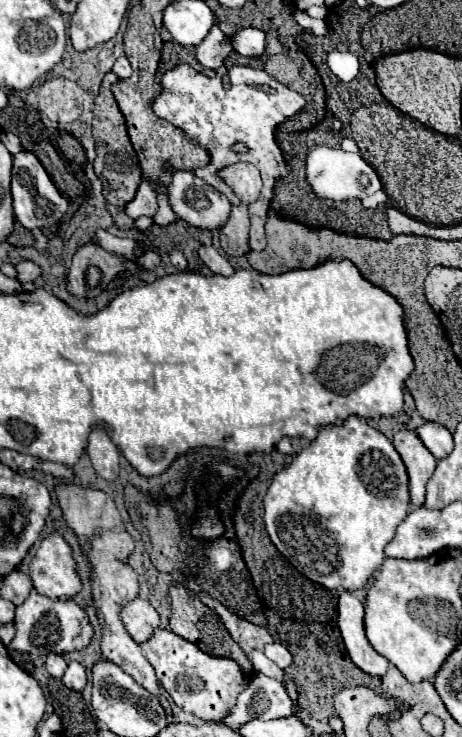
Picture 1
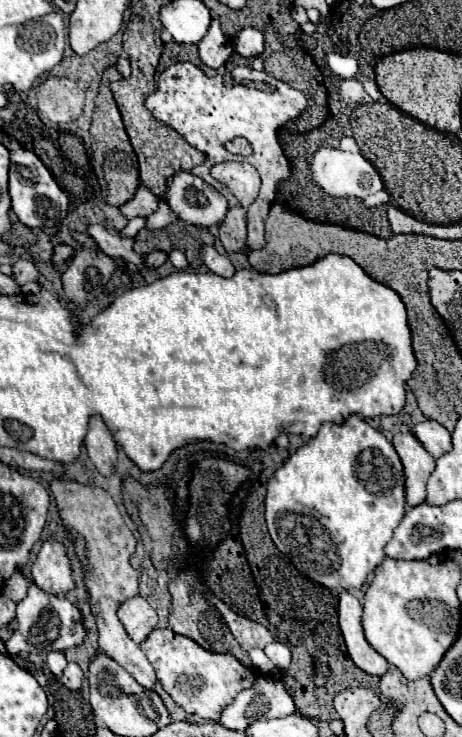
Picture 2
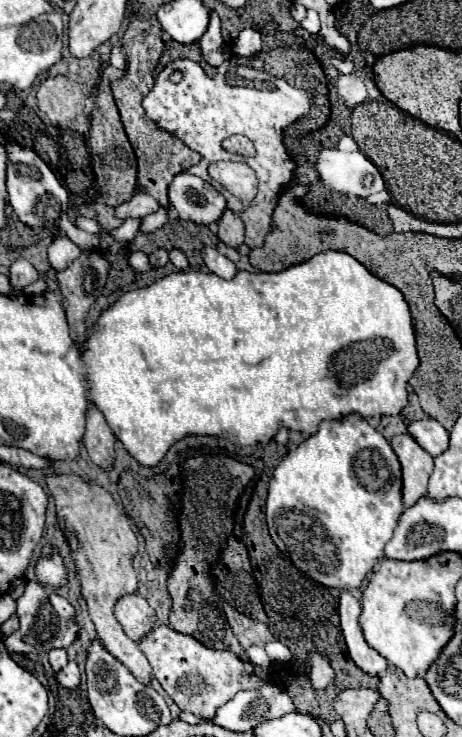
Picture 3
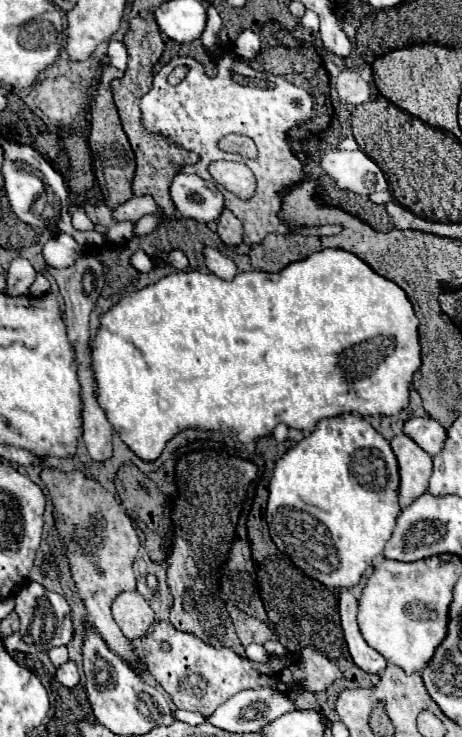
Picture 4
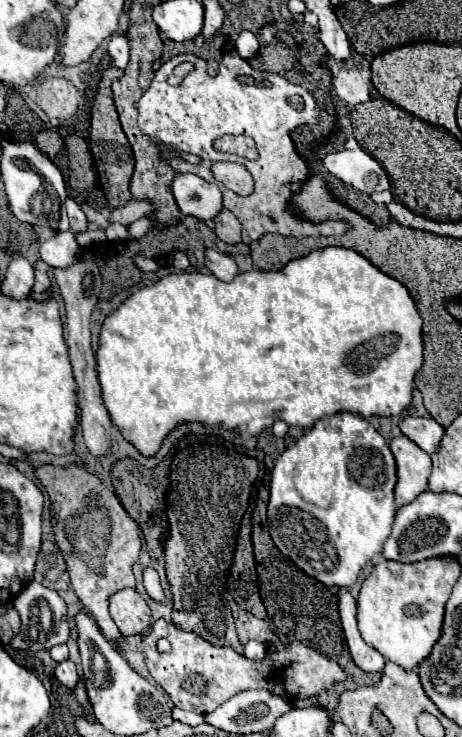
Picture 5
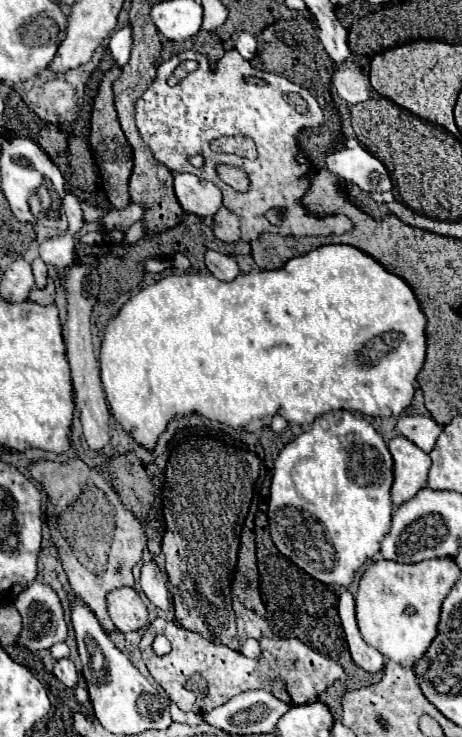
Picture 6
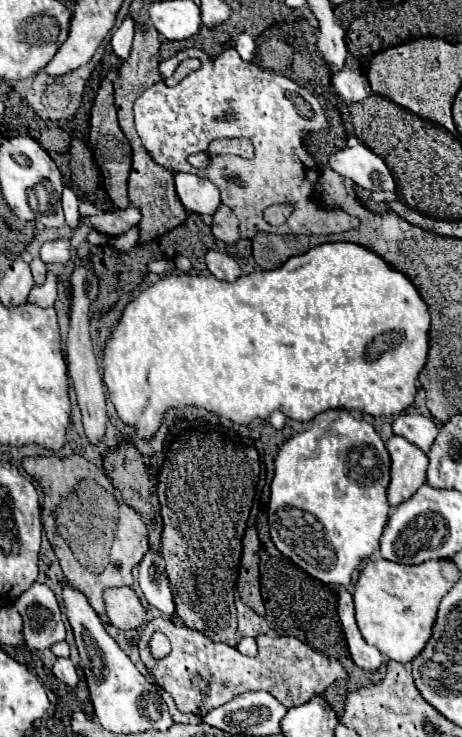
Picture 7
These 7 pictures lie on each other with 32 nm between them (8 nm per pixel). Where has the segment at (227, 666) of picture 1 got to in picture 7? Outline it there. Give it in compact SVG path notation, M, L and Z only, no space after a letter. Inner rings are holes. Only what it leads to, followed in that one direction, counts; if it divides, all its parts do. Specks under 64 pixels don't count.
M154 618L146 624L138 648L146 668L152 672L154 680L174 698L178 710L208 714L212 708L218 708L230 702L234 696L250 692L250 690L266 690L274 698L278 698L286 708L304 704L316 696L316 692L324 692L332 682L346 678L346 670L338 660L332 660L298 638L270 638L258 636L258 656L248 658L240 654L236 648L226 646L222 642L212 642L204 634L186 628L184 624L176 624L166 618ZM154 632L162 632L172 642L172 652L160 660L150 654L150 638Z

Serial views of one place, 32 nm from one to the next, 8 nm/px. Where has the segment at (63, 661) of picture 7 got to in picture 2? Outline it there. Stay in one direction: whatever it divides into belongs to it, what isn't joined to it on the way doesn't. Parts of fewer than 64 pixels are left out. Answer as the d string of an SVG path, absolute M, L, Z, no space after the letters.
M68 662L68 666L66 666L60 682L62 682L66 688L70 688L70 690L80 690L80 688L82 688L82 680L84 680L82 668L80 668L76 662Z

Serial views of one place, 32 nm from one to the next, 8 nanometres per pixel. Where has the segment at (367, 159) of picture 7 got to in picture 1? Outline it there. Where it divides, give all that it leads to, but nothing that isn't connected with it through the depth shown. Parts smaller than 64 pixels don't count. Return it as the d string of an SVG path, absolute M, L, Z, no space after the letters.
M316 146L308 152L306 156L306 178L312 188L312 192L320 200L334 200L334 202L346 202L352 198L366 198L378 190L382 190L380 178L374 172L370 164L364 162L360 154L350 154L340 148L330 148L330 146Z

